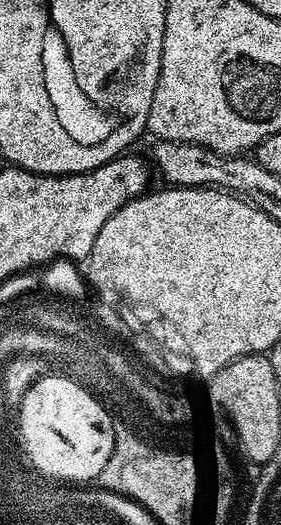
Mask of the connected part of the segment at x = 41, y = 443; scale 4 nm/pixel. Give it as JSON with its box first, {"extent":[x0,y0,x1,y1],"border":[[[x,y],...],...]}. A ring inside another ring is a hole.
{"extent":[21,374,115,482],"border":[[[46,374],[35,381],[26,392],[21,404],[24,410],[23,429],[26,431],[26,444],[34,455],[34,464],[52,473],[54,482],[94,482],[104,470],[114,449],[115,427],[110,426],[105,414],[100,414],[97,402],[90,400],[87,392],[81,392],[75,384],[59,382],[54,374]]]}

